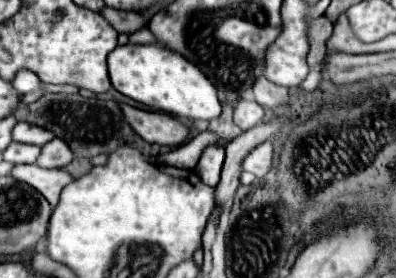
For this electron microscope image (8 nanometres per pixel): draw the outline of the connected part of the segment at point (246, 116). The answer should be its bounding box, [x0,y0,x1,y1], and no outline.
[234,100,264,130]

